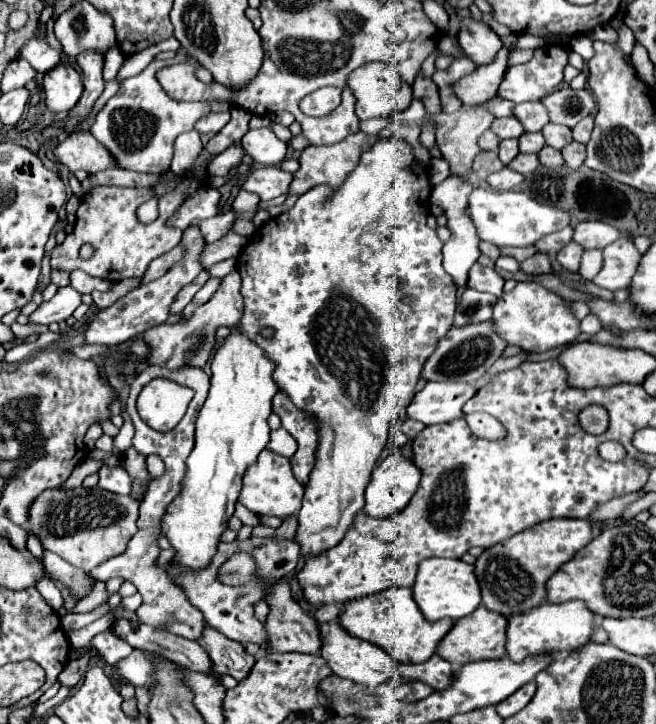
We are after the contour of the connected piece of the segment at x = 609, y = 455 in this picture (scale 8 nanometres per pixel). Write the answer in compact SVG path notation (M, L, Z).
M606 441L599 448L599 455L607 461L617 462L625 458L627 452L625 448L617 442Z

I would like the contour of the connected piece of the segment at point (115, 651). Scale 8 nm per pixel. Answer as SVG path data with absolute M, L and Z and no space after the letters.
M112 631L98 633L98 635L90 641L90 645L84 647L84 651L88 651L88 647L96 647L98 653L100 653L100 655L106 659L106 663L110 663L110 665L116 665L120 659L124 659L124 657L128 657L128 655L132 653L132 647L130 647L126 641L122 641L120 637L116 637Z

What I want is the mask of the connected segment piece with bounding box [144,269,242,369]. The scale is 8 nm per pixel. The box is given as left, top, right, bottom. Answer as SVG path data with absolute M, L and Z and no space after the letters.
M234 269L230 275L222 277L222 283L218 291L212 295L212 299L204 305L200 305L192 319L186 323L176 323L176 325L160 325L152 327L150 331L144 333L144 341L152 347L148 355L148 363L156 365L168 365L168 369L178 369L182 365L194 365L194 367L204 367L206 361L212 355L214 343L216 343L216 327L226 325L234 327L242 319L242 295L240 295L240 273Z

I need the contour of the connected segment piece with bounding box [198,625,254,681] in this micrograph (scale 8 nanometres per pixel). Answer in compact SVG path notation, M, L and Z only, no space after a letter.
M210 625L202 629L202 639L198 639L198 643L210 655L214 673L228 673L236 681L240 681L250 673L254 665L254 657L246 653L242 643L234 643L232 639L226 639L226 635L214 631L214 627Z

